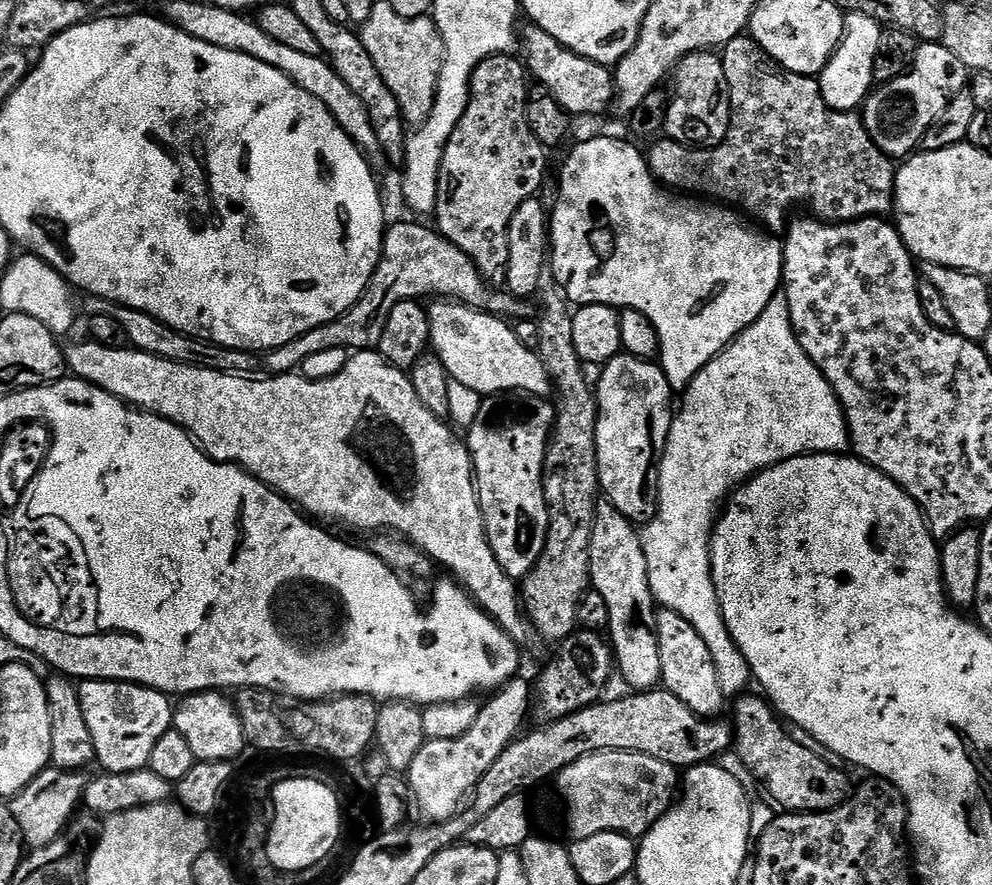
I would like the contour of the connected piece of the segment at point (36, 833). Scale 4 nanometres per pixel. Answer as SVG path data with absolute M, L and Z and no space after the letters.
M47 767L36 775L31 784L11 801L14 818L20 823L20 834L29 849L50 846L59 836L63 836L81 807L84 792L88 789L89 777L83 771L71 772L65 768Z

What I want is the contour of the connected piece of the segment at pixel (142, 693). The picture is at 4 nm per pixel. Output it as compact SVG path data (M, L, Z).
M80 680L78 687L82 715L86 718L86 726L94 742L95 763L101 764L104 772L114 774L126 774L147 768L154 754L154 746L158 746L162 734L166 734L172 728L173 701L168 701L171 699L165 693L157 692L154 688L146 688L142 684L130 684L122 680Z

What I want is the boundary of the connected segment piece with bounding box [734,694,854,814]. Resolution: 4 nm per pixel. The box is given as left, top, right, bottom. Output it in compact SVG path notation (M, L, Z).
M745 694L735 701L736 724L734 723L734 752L740 755L740 760L768 787L768 792L781 804L781 809L792 814L803 814L805 812L828 812L840 804L848 801L854 791L854 784L848 781L848 772L839 772L830 762L822 762L818 754L810 754L803 746L794 742L791 731L786 727L785 721L781 719L775 708L763 695Z

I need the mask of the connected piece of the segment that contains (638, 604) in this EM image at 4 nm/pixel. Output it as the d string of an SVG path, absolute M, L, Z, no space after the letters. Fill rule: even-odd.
M601 503L596 509L596 529L592 535L592 566L590 569L590 584L595 592L602 594L606 607L610 609L610 626L607 635L610 637L610 647L614 653L614 664L624 675L629 689L636 692L647 692L655 689L661 683L660 671L662 658L658 658L658 634L656 633L656 618L658 605L650 590L650 578L646 570L646 554L642 550L642 542L637 525L627 520L613 504Z

